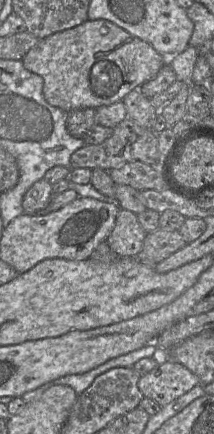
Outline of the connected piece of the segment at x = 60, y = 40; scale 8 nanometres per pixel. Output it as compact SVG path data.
M87 20L73 28L40 39L22 58L24 67L43 78L43 96L52 106L64 112L82 108L98 108L123 101L124 97L151 80L164 65L164 57L149 43L105 20Z

